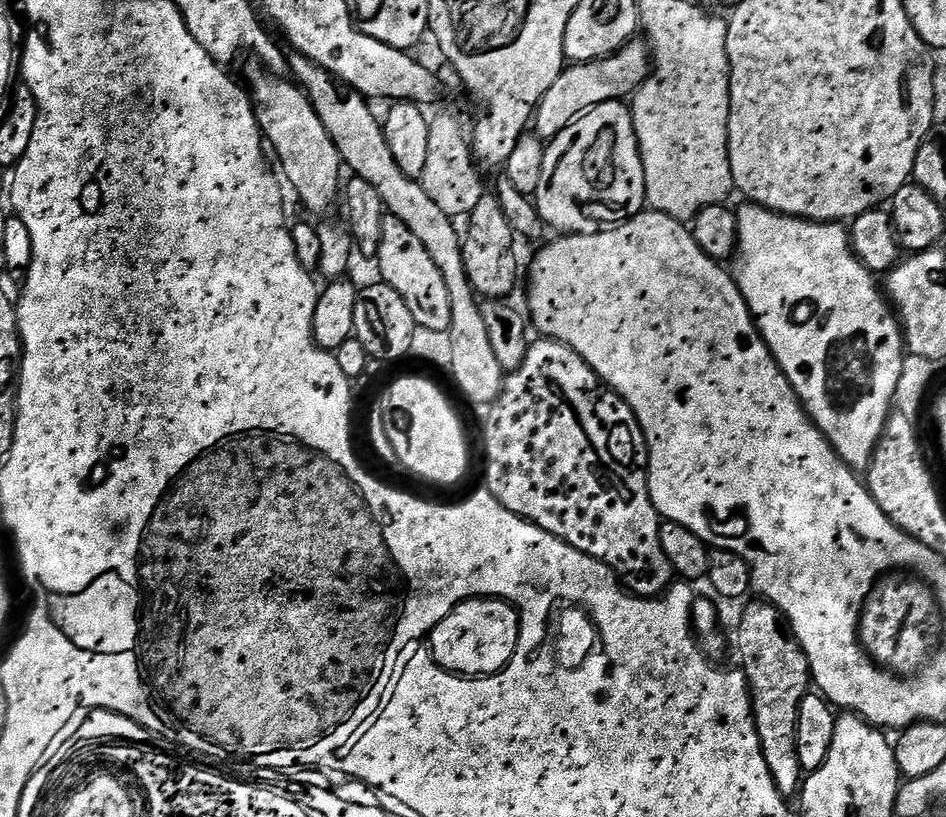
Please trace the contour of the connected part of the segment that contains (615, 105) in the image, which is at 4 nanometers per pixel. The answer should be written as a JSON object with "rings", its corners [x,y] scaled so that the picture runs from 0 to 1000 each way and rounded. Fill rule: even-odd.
{"rings":[[[646,122],[617,137],[598,159],[578,173],[573,198],[573,219],[564,241],[567,261],[572,271],[592,286],[628,286],[640,277],[659,274],[677,259],[682,258],[683,218],[675,174],[668,148],[667,131],[661,124]]]}

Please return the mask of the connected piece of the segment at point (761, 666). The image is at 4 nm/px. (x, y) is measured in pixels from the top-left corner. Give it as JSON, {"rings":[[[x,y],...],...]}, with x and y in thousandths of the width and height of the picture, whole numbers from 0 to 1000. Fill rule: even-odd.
{"rings":[[[811,737],[795,739],[782,754],[782,770],[778,774],[778,788],[782,792],[784,821],[791,831],[791,845],[795,849],[795,873],[801,894],[801,903],[805,913],[805,923],[810,928],[810,938],[818,952],[818,962],[830,977],[837,977],[845,971],[852,946],[844,933],[844,869],[848,864],[848,854],[855,851],[858,821],[854,819],[854,807],[848,791],[837,777],[830,758],[821,744]]]}

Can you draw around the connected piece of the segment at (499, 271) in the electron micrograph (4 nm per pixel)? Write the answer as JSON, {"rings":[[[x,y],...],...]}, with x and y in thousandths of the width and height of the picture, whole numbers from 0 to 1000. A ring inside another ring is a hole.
{"rings":[[[520,237],[512,239],[505,252],[502,252],[497,272],[499,275],[495,280],[492,278],[488,284],[488,321],[493,326],[499,354],[504,364],[512,367],[532,368],[544,355],[545,337],[550,333],[549,326],[545,324],[547,290],[537,274],[529,246]]]}

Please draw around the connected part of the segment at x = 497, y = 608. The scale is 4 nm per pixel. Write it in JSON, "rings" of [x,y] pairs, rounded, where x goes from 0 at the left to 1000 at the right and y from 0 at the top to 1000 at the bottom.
{"rings":[[[500,732],[490,734],[463,766],[459,766],[456,778],[450,785],[450,792],[457,799],[457,809],[461,812],[466,823],[477,823],[479,827],[492,830],[511,830],[523,827],[530,823],[543,805],[548,781],[550,780],[550,752],[545,743],[535,734],[521,734],[519,732]]]}

